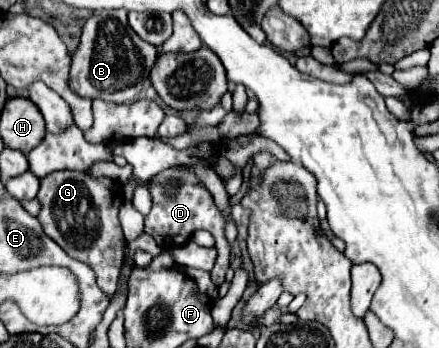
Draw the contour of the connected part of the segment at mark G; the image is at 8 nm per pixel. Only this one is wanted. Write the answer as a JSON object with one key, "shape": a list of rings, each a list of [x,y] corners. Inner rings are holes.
{"shape":[[[53,172],[41,180],[37,200],[41,202],[41,214],[37,218],[45,234],[69,256],[89,264],[97,274],[99,288],[113,296],[125,252],[125,238],[117,218],[119,206],[123,204],[123,188],[119,188],[119,182],[107,176],[91,176],[89,172]]]}

